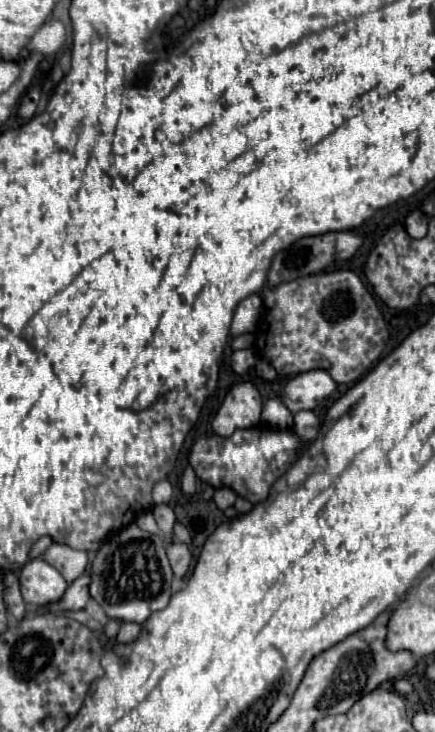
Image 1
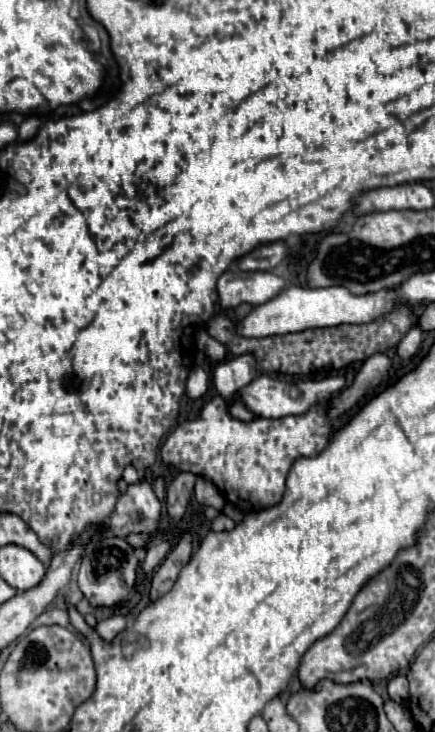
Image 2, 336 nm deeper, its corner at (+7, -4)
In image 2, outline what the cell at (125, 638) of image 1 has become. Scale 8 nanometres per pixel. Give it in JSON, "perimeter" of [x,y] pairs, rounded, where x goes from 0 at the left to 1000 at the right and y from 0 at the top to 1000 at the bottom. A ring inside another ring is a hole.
{"perimeter":[[[257,840],[257,843],[248,843],[248,846],[239,846],[239,848],[230,848],[230,851],[221,854],[221,865],[225,865],[239,876],[257,876],[271,865],[285,862],[285,854],[290,854],[290,848],[285,848],[280,840]]]}

